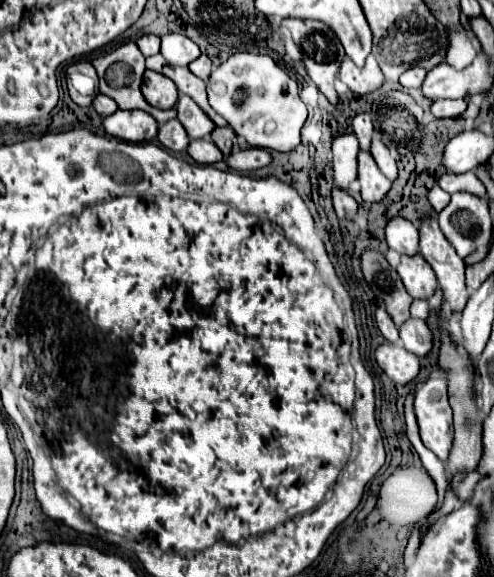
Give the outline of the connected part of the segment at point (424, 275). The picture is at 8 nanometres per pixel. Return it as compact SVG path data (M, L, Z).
M421 255L401 257L397 273L413 299L431 299L437 293L435 273Z

